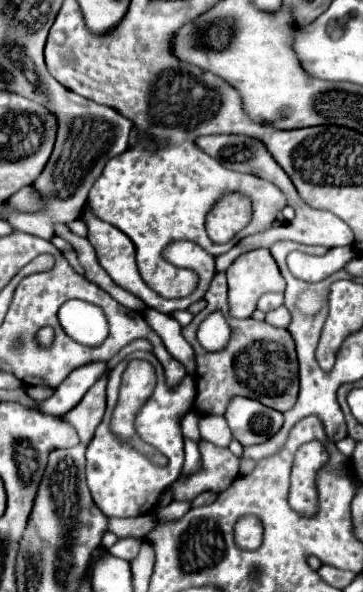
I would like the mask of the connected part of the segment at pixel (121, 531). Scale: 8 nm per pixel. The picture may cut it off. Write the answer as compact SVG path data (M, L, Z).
M145 514L137 518L107 518L107 520L109 520L109 530L119 538L137 536L141 540L145 538L145 532L149 532L157 524L157 518L153 514L151 516Z

